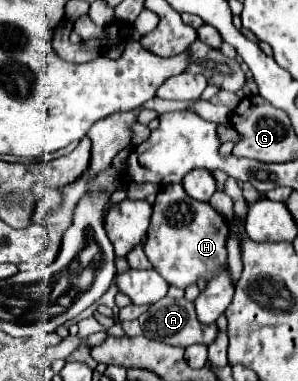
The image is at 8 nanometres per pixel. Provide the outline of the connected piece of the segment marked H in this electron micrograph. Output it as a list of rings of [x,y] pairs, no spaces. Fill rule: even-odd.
[[[173,185],[157,193],[143,251],[169,285],[185,289],[199,277],[203,277],[205,281],[211,279],[213,273],[217,273],[225,265],[227,235],[227,221],[209,203],[189,197],[183,185]]]

